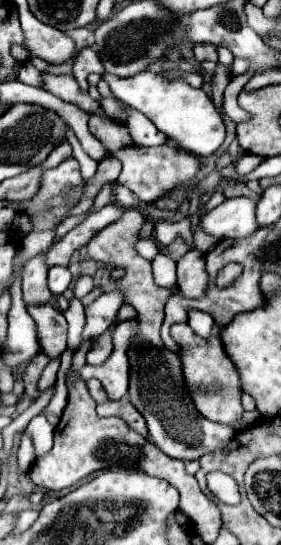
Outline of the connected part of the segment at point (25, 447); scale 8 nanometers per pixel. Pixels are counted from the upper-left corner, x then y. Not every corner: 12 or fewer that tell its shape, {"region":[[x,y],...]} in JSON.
{"region":[[21,431],[19,467],[29,469],[35,459],[33,441]]}

